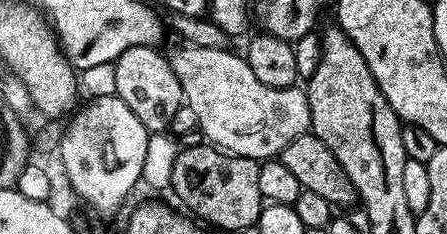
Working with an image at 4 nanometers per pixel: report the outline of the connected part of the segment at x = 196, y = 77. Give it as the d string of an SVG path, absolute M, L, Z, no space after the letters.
M180 44L167 60L178 76L187 109L192 109L211 145L239 158L275 159L290 140L309 133L312 121L308 95L296 84L268 87L260 83L246 58L230 51Z

